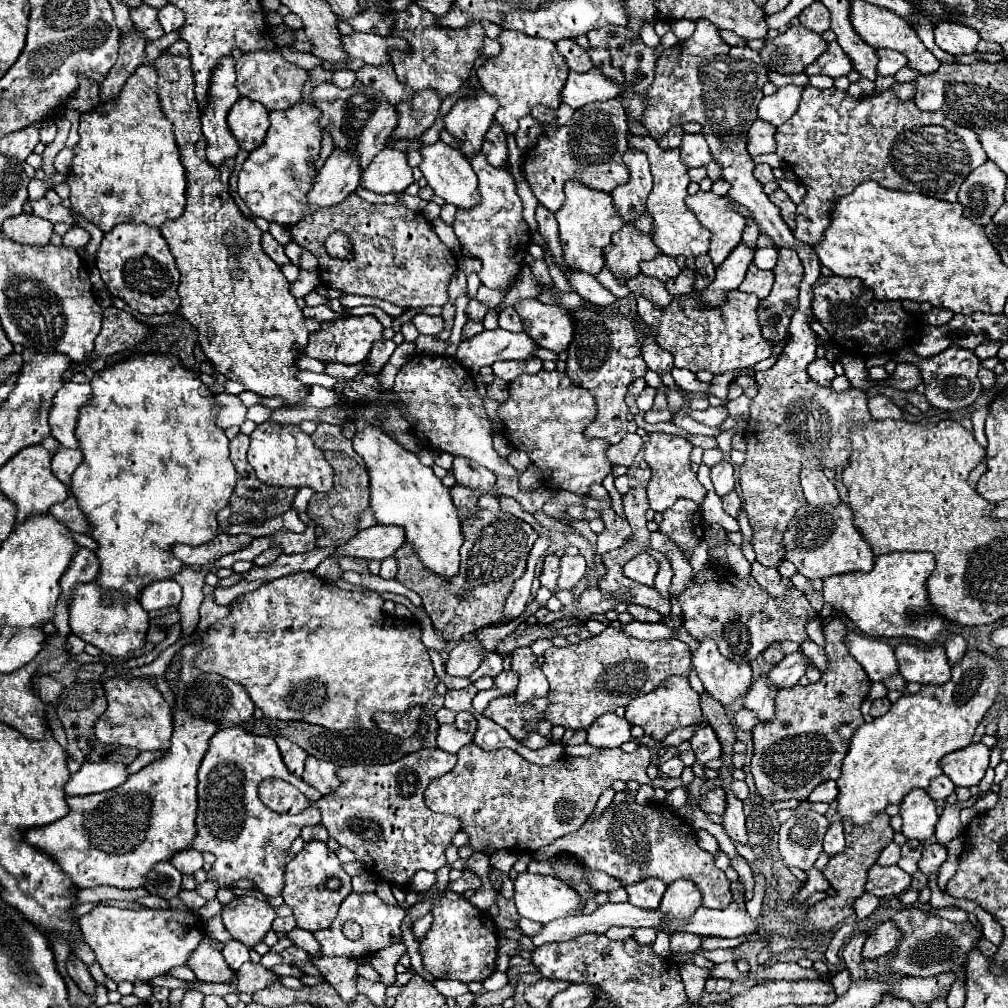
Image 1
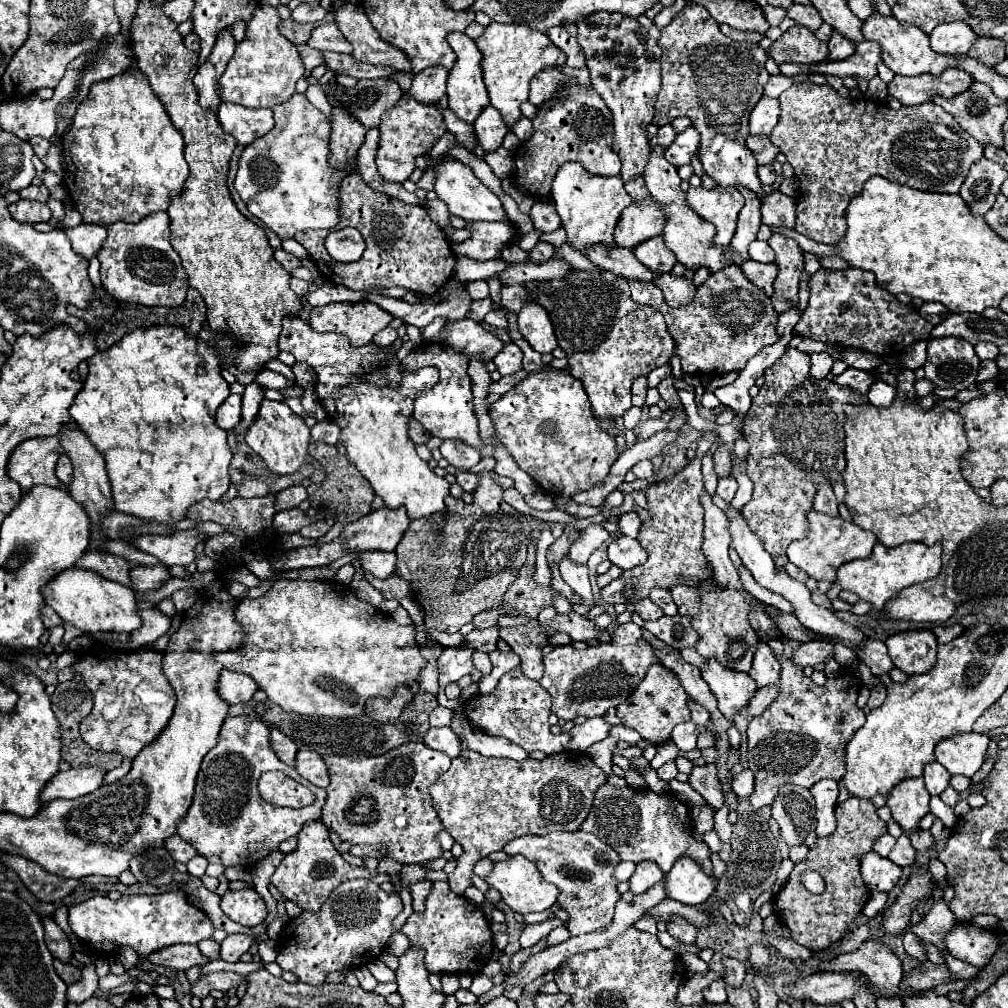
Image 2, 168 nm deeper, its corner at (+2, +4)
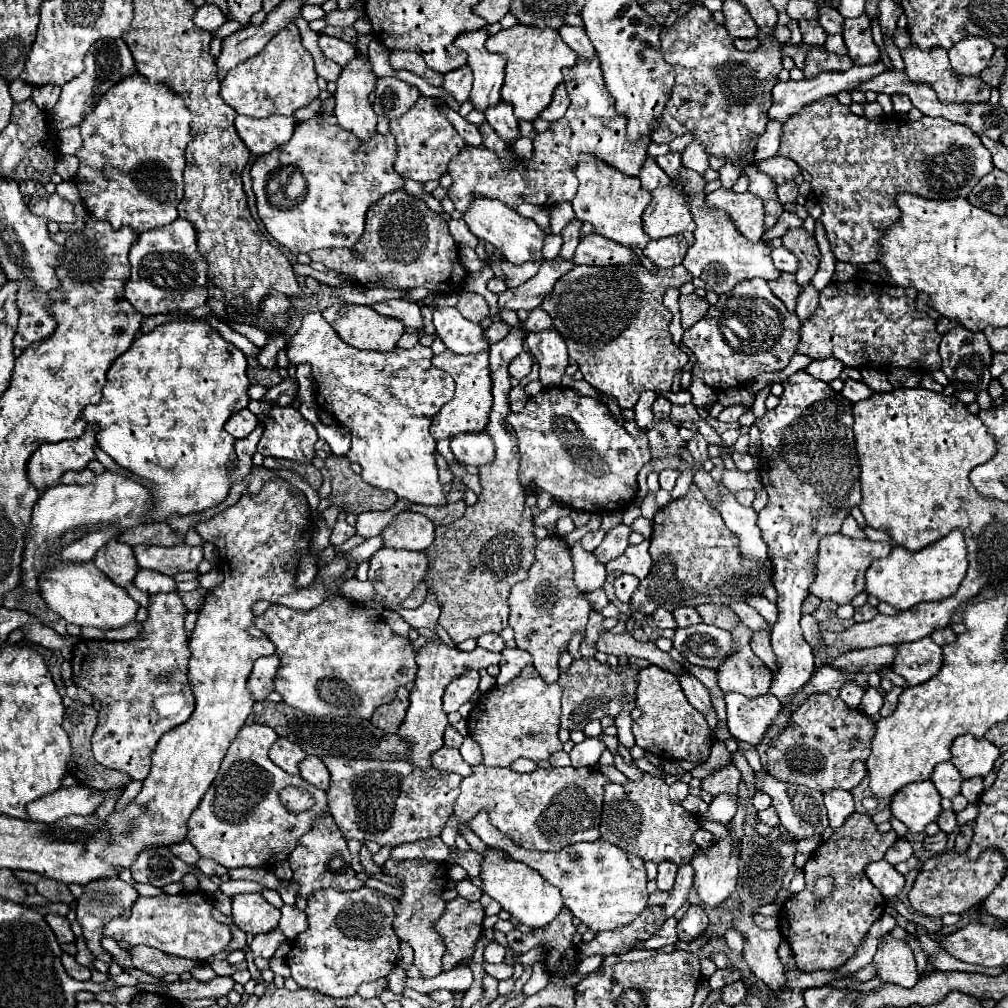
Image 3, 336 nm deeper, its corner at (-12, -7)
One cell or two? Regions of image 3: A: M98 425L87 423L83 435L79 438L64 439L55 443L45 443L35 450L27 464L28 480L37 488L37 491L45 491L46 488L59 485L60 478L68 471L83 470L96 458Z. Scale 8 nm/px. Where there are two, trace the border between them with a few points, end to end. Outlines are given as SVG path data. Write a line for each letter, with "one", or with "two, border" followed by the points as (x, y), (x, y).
A: one

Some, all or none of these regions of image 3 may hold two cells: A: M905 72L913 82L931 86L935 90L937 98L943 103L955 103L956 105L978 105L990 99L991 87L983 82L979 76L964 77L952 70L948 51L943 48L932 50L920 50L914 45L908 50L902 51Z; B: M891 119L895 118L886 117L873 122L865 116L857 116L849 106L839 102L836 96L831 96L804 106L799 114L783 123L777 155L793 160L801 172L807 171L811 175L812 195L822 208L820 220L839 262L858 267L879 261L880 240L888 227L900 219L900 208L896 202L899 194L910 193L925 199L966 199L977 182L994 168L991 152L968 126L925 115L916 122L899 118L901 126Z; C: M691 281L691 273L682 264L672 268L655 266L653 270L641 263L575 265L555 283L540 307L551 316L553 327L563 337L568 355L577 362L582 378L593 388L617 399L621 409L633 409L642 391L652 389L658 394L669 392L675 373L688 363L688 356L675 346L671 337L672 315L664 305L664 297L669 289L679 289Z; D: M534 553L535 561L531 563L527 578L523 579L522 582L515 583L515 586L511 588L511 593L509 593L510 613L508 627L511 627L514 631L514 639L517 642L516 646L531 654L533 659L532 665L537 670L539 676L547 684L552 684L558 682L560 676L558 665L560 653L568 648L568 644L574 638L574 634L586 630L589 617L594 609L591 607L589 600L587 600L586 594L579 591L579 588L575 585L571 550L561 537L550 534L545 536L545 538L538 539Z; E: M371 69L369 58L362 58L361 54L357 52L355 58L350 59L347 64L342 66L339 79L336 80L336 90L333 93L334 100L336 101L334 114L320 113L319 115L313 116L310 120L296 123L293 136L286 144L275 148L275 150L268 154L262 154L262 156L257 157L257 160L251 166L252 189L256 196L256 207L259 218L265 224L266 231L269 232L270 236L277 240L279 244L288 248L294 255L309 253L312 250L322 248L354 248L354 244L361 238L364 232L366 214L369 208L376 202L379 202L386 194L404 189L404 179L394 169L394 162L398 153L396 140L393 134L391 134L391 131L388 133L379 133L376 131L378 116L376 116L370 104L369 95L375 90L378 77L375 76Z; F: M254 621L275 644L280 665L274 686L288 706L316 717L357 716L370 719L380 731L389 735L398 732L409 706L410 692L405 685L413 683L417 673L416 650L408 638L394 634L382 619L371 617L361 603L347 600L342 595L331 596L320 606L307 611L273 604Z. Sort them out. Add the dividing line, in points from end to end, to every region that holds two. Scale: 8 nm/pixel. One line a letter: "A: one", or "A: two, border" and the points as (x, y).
A: one
B: one
C: one
D: one
E: two, border (334, 114), (337, 122), (360, 140), (365, 140), (376, 131)
F: two, border (404, 686), (399, 686), (395, 690), (393, 699), (381, 704), (369, 716), (370, 718)

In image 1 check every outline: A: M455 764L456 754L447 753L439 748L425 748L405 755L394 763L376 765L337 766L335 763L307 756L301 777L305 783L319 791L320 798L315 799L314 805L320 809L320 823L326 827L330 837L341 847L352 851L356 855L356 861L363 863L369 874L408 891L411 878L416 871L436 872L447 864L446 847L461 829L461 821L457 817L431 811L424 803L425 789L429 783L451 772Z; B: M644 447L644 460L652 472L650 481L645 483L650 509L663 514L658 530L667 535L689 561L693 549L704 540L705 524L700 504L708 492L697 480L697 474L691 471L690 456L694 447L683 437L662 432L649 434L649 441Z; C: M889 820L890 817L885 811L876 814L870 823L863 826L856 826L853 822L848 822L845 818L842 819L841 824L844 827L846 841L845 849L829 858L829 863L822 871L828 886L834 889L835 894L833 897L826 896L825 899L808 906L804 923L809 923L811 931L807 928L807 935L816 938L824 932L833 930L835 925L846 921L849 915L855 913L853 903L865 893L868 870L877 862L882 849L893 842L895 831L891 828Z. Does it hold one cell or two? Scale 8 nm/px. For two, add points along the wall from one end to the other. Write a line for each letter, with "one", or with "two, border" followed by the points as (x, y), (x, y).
A: two, border (337, 766), (335, 773), (339, 785), (326, 795), (320, 796)
B: two, border (699, 504), (690, 498), (680, 497), (662, 513)
C: one

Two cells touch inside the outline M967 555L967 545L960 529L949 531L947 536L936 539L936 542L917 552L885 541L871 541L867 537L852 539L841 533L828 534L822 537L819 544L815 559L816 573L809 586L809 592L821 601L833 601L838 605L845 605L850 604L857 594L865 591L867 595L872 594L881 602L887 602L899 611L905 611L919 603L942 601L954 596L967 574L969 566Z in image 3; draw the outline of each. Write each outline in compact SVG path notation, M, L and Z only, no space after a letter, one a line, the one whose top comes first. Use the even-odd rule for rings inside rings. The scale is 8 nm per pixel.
M960 529L951 530L947 536L936 539L936 542L925 546L922 550L911 552L903 546L892 545L891 552L885 558L876 559L866 572L865 592L876 596L881 602L887 602L899 611L905 611L926 601L942 601L954 596L967 574L969 561L968 551L963 532Z
M841 533L822 537L815 559L816 573L809 592L821 601L833 601L838 605L850 604L853 598L864 592L866 572L876 559L885 558L891 552L893 543L871 541L868 538L852 539Z

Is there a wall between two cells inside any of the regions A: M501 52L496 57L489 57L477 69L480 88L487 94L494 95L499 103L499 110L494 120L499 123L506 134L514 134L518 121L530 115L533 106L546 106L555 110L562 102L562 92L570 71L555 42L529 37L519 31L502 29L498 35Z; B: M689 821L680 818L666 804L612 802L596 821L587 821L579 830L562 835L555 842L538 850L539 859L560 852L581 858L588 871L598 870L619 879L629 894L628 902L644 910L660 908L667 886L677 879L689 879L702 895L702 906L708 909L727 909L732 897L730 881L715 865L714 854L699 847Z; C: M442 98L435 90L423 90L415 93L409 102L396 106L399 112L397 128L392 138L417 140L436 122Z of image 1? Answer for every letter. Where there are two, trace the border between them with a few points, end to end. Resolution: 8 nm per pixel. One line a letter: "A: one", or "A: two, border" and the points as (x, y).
A: one
B: two, border (623, 885), (651, 876), (660, 878), (668, 885)
C: one

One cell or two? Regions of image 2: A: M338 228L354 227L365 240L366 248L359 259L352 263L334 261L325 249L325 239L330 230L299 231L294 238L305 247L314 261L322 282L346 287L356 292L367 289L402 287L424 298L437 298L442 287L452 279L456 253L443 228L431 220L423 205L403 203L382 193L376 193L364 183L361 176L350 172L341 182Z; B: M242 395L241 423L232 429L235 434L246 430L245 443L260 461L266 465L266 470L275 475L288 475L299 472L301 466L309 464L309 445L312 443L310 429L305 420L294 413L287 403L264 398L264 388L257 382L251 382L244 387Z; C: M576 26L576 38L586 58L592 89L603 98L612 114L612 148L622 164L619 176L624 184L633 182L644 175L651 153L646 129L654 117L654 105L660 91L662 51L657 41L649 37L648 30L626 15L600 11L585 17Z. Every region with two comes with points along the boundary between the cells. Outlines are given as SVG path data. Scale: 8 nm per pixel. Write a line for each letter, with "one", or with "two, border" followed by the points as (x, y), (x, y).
A: one
B: two, border (264, 398), (260, 402), (252, 422), (245, 429)
C: one

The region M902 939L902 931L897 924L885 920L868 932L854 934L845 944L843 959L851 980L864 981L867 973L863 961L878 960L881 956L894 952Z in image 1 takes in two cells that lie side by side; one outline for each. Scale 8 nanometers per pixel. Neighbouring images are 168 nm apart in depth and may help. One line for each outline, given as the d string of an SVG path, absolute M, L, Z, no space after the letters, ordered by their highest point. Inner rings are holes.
M885 920L877 924L867 936L861 955L862 959L878 960L881 956L894 952L902 939L902 931L897 924Z
M869 931L854 934L844 946L842 956L845 960L845 968L847 968L847 971L849 971L851 974L851 980L858 980L861 982L868 978L863 964L864 959L862 959L861 952L869 934Z

